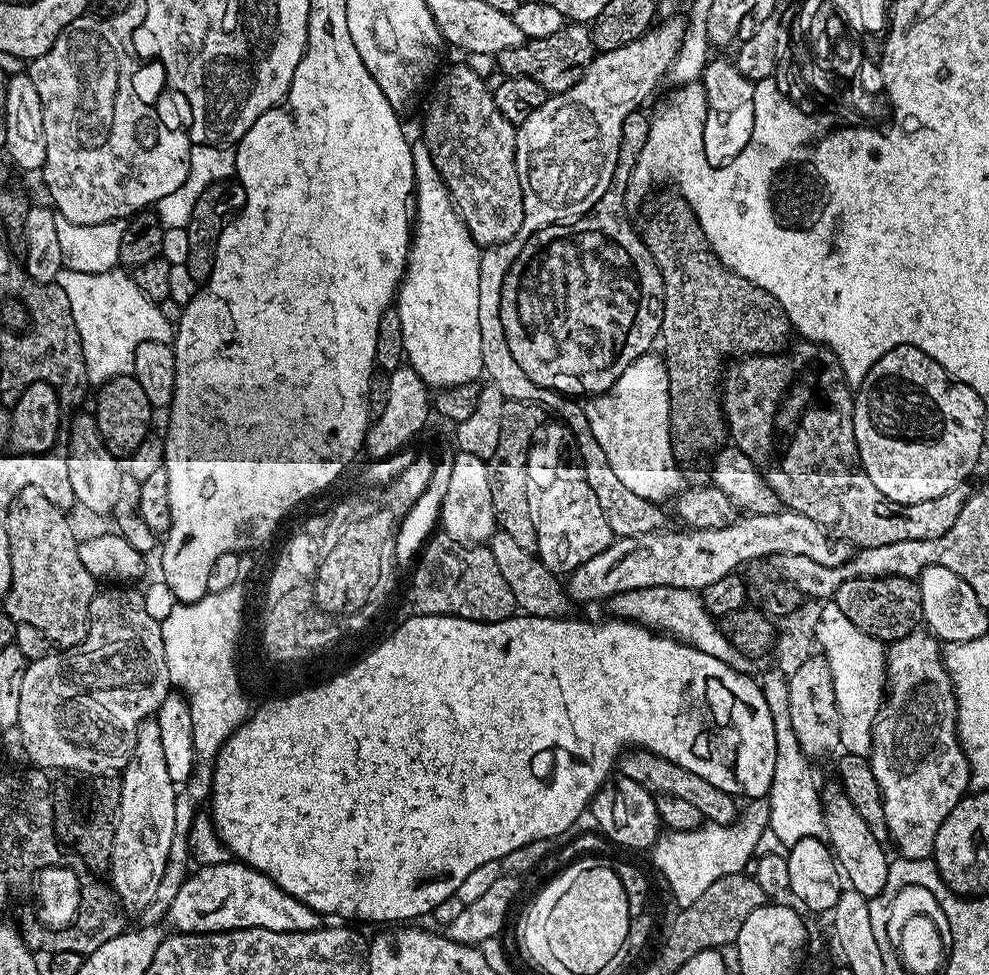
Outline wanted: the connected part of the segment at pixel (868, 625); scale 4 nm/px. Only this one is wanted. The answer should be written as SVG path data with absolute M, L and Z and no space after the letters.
M871 576L842 582L842 586L838 586L834 602L838 606L838 610L842 610L842 614L846 614L846 618L850 618L850 622L854 622L854 626L858 626L858 630L862 630L862 634L870 634L870 638L885 642L900 640L906 634L917 631L924 619L920 585L911 576Z

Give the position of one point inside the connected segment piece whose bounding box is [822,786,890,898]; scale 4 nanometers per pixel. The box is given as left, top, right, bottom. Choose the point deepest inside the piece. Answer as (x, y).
(864, 865)

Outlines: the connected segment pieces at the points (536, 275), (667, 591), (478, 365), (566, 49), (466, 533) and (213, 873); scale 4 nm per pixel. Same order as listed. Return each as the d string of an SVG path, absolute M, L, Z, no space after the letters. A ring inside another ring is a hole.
M644 110L631 112L626 118L626 122L622 122L622 138L618 146L618 162L614 170L611 190L602 194L602 198L598 198L598 202L593 206L591 212L587 212L580 219L567 224L550 224L535 232L526 242L526 246L522 246L522 254L518 254L518 258L514 258L514 266L510 266L510 270L502 282L502 310L500 311L502 330L506 330L506 342L510 346L510 354L514 354L514 362L518 362L518 366L522 366L524 373L538 386L552 388L555 392L569 398L581 398L580 396L584 395L587 397L589 394L607 392L610 386L614 386L614 382L622 374L622 370L626 370L626 366L630 366L638 357L649 355L653 351L652 343L655 345L660 335L660 323L664 309L662 274L658 270L650 250L645 246L641 233L637 229L635 232L631 222L623 216L625 197L623 195L620 197L616 193L627 193L628 186L632 182L632 172L636 168L636 160L642 154L642 146L646 146L646 138L650 138L651 125L649 113L644 113Z
M650 586L629 592L619 592L607 601L613 617L630 620L643 628L650 628L657 634L667 634L673 640L681 640L692 648L702 650L702 654L710 654L710 658L718 658L737 670L747 669L749 657L744 656L728 640L717 617L706 610L703 595L691 588L675 588L674 586Z
M423 142L412 144L412 157L414 158L414 178L416 179L416 194L414 197L414 231L412 233L412 246L408 249L408 267L404 273L404 279L396 293L395 307L400 313L402 322L402 346L406 357L407 367L414 369L424 383L432 390L446 388L459 388L466 384L479 381L484 371L482 362L482 333L478 330L478 266L480 265L481 245L474 242L466 222L461 218L459 210L452 205L452 199L448 196L448 187L442 182L438 166L434 166L432 155L428 145Z
M568 22L558 34L550 34L550 38L525 39L522 46L510 46L510 50L502 50L494 57L494 64L501 68L504 76L534 78L538 86L545 88L549 94L555 94L570 90L570 86L577 84L586 74L593 59L589 25L584 22Z
M457 451L452 456L453 470L447 485L445 500L441 504L439 527L457 546L484 546L498 531L493 495L487 473L488 461L478 454ZM476 544L476 545L472 545Z
M229 862L220 865L197 867L197 872L181 886L168 908L168 920L176 932L229 932L239 928L261 928L275 932L313 932L321 927L322 917L310 906L306 906L282 890L266 874L254 870L249 864Z

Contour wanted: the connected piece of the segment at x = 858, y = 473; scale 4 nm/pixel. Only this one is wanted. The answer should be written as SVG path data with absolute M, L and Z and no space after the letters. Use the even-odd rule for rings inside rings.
M808 340L800 343L791 345L792 352L784 350L770 356L745 357L727 369L722 380L722 407L731 443L754 462L787 511L806 514L806 518L818 521L828 535L846 540L857 549L942 538L942 534L958 522L958 514L969 493L958 487L938 498L926 498L926 502L913 504L886 498L860 467L860 451L854 438L854 394L844 378L842 362L827 345Z

